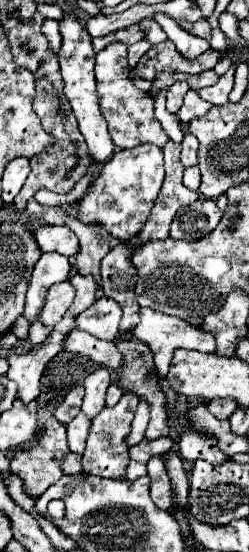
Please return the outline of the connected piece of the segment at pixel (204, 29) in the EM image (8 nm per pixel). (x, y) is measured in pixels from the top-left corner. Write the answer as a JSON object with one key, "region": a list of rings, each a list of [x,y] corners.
{"region":[[[201,18],[201,20],[193,22],[193,24],[189,24],[189,22],[179,22],[179,26],[181,26],[183,30],[187,30],[189,34],[195,34],[195,36],[199,36],[199,38],[211,40],[211,26],[207,24],[205,18]]]}

